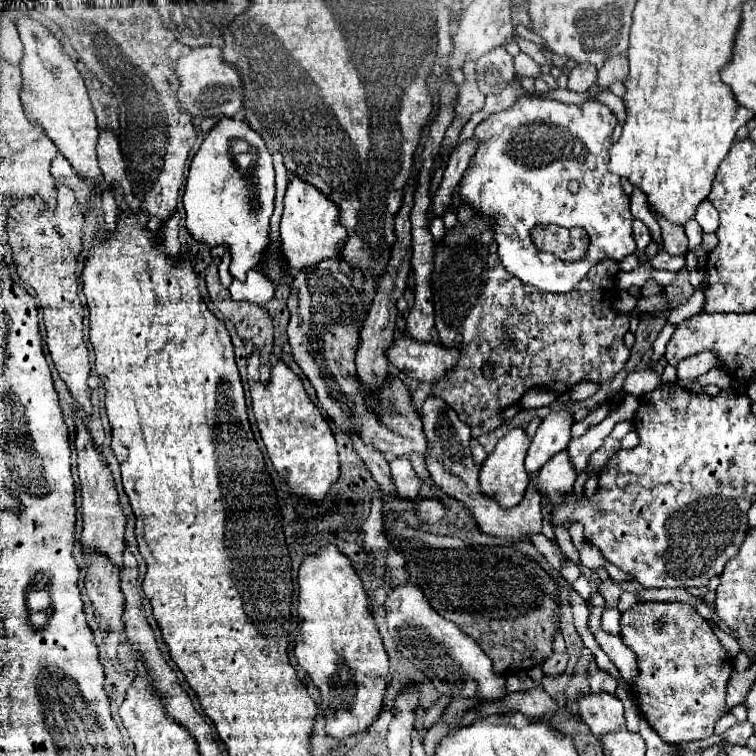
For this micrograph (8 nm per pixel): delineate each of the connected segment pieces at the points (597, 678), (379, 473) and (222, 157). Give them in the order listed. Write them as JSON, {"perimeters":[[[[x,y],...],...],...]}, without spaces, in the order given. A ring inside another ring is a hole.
{"perimeters":[[[[590,661],[590,667],[588,667],[588,681],[590,684],[590,691],[592,693],[614,693],[619,684],[610,674],[598,668],[595,661]]],[[[350,435],[350,437],[352,437],[352,441],[354,441],[354,447],[356,447],[360,459],[366,463],[368,471],[372,473],[372,477],[374,477],[374,481],[380,485],[380,489],[382,489],[384,493],[392,493],[392,495],[396,495],[394,485],[392,485],[392,479],[390,479],[388,461],[384,459],[384,455],[378,453],[378,451],[374,451],[374,447],[364,445],[364,443],[360,441],[358,435]]],[[[220,119],[206,139],[202,141],[198,153],[194,155],[186,179],[186,191],[184,191],[184,209],[186,209],[186,229],[196,241],[202,241],[210,247],[226,243],[230,245],[232,251],[232,263],[230,263],[230,273],[238,279],[246,279],[246,271],[258,265],[262,251],[266,249],[268,243],[268,233],[270,233],[270,217],[274,211],[274,167],[272,167],[272,155],[266,149],[264,139],[250,129],[246,119]],[[236,157],[246,157],[250,159],[250,167],[242,169],[236,161]]]]}

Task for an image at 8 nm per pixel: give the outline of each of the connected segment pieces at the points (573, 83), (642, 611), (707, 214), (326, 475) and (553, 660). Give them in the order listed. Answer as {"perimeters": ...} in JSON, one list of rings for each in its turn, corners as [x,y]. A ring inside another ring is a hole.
{"perimeters":[[[[590,63],[578,65],[570,75],[568,75],[568,89],[576,93],[584,93],[590,85],[596,83],[596,67]]],[[[638,601],[634,607],[626,609],[620,617],[620,637],[622,641],[636,653],[640,675],[636,677],[632,689],[640,699],[640,707],[652,729],[666,743],[688,743],[706,739],[714,733],[714,723],[726,711],[726,683],[732,673],[732,663],[728,661],[726,649],[720,645],[708,621],[696,613],[696,609],[688,603],[642,603]],[[664,619],[664,627],[656,629],[654,621]]],[[[704,199],[702,205],[698,205],[694,217],[700,223],[700,227],[704,229],[704,233],[714,233],[718,229],[718,211],[714,209],[714,205],[708,199]]],[[[284,363],[272,367],[270,381],[250,383],[254,417],[276,471],[286,479],[290,489],[312,501],[322,501],[338,479],[338,451],[332,429],[320,409],[310,401],[300,377]]],[[[552,653],[540,667],[548,677],[556,677],[566,671],[566,665],[568,665],[568,653]]]]}

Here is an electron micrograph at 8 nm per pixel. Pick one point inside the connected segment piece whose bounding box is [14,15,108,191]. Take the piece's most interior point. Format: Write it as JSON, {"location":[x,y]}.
{"location":[53,92]}

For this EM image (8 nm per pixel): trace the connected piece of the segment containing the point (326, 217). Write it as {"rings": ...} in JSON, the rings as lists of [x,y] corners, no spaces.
{"rings":[[[294,177],[288,183],[284,195],[284,213],[280,221],[280,237],[282,237],[282,251],[288,259],[292,269],[306,269],[316,267],[324,259],[340,259],[342,243],[346,243],[346,229],[338,223],[338,205],[332,199],[326,199],[316,187],[310,183]]]}

